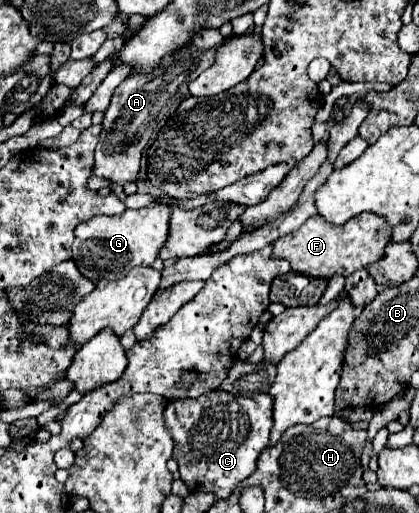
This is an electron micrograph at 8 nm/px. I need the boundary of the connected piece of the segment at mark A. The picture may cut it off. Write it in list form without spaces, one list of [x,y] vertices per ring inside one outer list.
[[[193,45],[179,49],[175,55],[165,57],[161,67],[151,73],[131,73],[113,93],[111,103],[105,111],[103,131],[95,147],[95,167],[93,175],[107,179],[109,183],[131,183],[137,179],[141,153],[151,141],[151,133],[157,129],[157,121],[163,119],[163,113],[169,113],[171,107],[187,97],[187,85],[201,75],[215,61],[215,49],[197,51]]]

